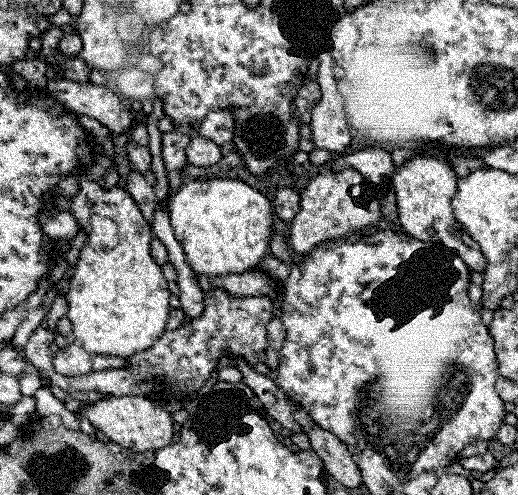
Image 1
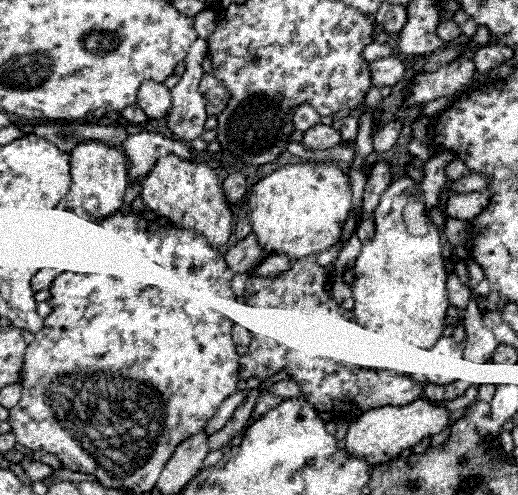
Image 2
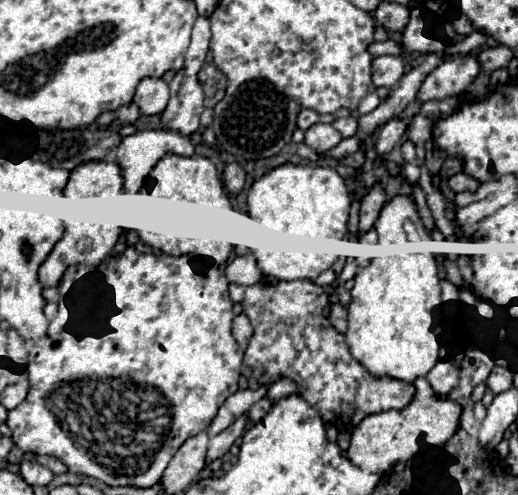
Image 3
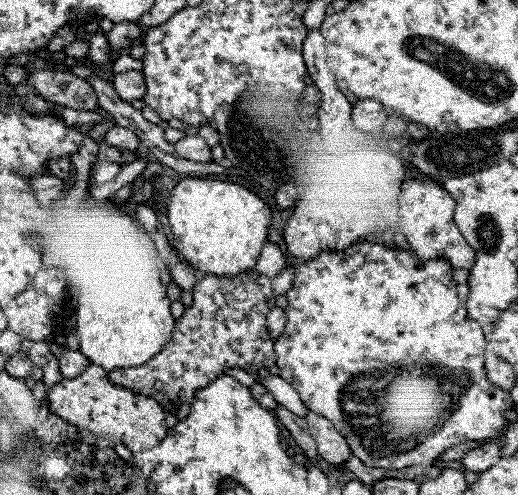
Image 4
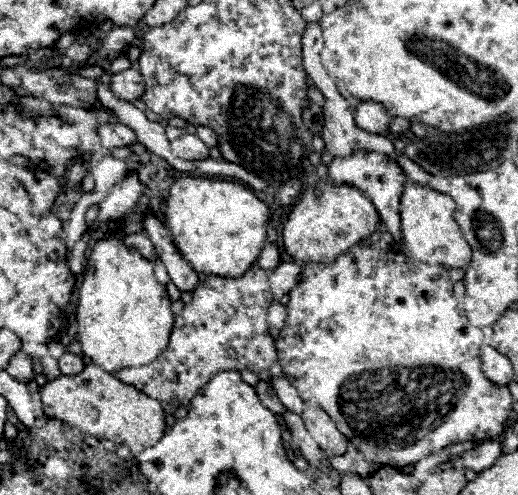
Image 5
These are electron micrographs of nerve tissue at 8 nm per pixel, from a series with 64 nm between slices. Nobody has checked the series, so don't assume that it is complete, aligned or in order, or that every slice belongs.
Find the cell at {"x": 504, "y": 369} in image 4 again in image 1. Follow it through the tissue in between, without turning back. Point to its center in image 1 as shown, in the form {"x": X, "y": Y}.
{"x": 510, "y": 392}

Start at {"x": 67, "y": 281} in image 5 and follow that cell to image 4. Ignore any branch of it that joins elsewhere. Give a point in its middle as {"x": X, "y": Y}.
{"x": 33, "y": 315}

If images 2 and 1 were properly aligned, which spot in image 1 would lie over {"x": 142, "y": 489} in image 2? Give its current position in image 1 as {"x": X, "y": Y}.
{"x": 373, "y": 478}

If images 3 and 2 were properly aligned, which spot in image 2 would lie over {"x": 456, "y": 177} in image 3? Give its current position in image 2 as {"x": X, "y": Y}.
{"x": 459, "y": 164}

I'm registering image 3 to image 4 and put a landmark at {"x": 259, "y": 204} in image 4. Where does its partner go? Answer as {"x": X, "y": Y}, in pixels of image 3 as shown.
{"x": 259, "y": 186}

